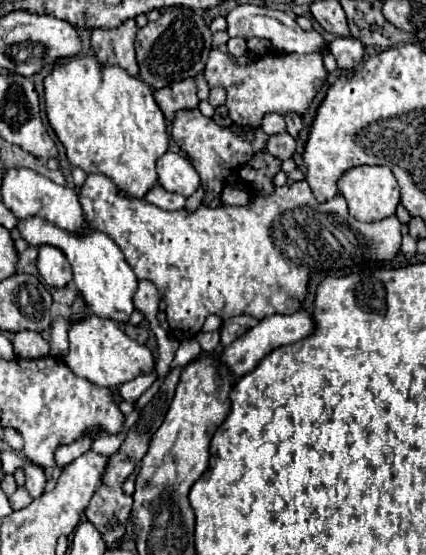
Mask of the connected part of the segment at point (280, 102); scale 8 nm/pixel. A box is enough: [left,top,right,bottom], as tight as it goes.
[204,48,328,128]

